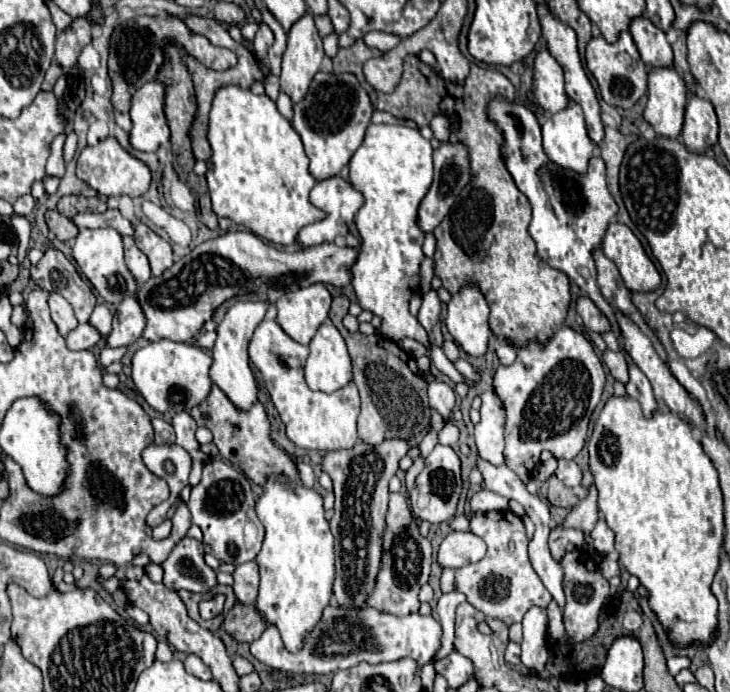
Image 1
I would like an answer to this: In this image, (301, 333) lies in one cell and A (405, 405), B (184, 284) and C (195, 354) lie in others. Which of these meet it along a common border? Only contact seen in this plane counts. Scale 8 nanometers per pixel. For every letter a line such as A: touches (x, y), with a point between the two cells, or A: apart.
A: touches (330, 307)
B: touches (301, 288)
C: apart

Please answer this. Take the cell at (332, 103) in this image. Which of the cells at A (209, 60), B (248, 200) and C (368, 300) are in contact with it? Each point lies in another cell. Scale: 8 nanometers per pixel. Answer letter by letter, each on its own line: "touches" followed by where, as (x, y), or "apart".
A: apart
B: touches (304, 151)
C: touches (360, 143)

